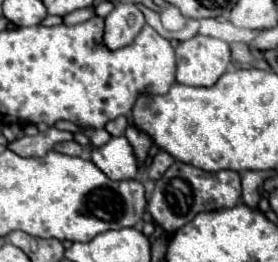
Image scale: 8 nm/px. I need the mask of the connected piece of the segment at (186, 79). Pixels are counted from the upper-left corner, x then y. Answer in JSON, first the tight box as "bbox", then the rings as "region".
{"bbox":[175,37,229,87],"region":[[[193,37],[175,47],[177,83],[193,87],[213,87],[229,69],[229,45],[213,37]]]}

